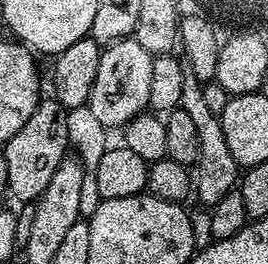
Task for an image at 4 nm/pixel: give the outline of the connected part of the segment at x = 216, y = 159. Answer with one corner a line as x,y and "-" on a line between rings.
184,64
184,95
180,107
188,111
188,116
192,118
192,124
195,125
198,136
198,159
192,189
196,197
198,193
199,206
213,207
220,203
220,199
224,199
224,195
235,192
240,180
240,166
236,163
236,159
232,159
232,150
228,148
228,142
224,140
221,116
213,113
204,100
203,86
193,74
193,64

